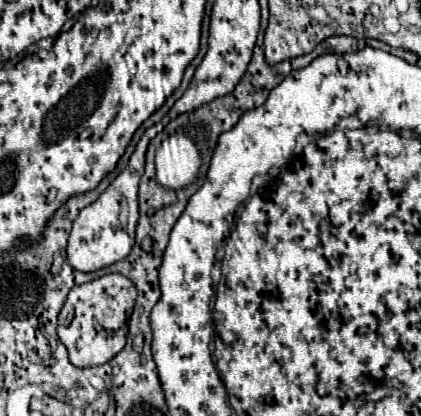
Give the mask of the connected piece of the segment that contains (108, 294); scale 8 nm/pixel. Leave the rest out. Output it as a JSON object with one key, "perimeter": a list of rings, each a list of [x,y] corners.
{"perimeter":[[[104,274],[92,282],[74,286],[58,318],[58,336],[68,348],[70,362],[78,368],[110,362],[126,344],[128,318],[136,304],[136,286],[122,274]]]}

